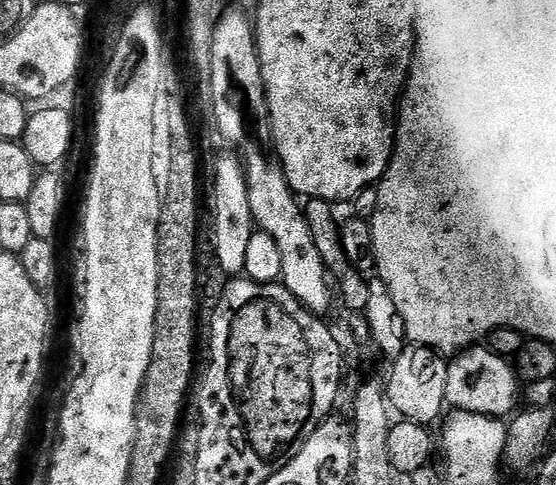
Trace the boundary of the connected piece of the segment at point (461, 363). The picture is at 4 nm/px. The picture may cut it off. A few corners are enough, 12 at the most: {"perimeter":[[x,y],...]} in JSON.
{"perimeter":[[447,361],[444,403],[468,418],[513,415],[509,361]]}

